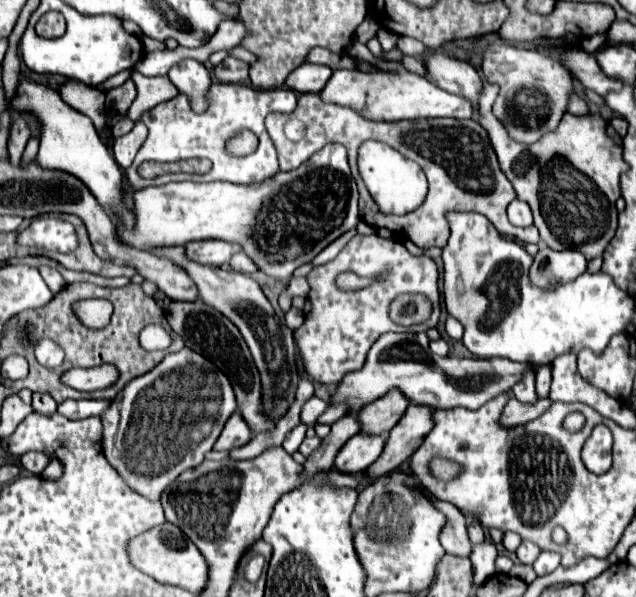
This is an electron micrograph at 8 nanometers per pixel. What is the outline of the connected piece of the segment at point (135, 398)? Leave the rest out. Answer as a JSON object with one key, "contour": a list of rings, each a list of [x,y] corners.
{"contour":[[[182,348],[176,354],[168,354],[156,368],[138,376],[124,388],[112,406],[102,416],[102,450],[112,468],[120,472],[124,482],[146,496],[148,500],[160,500],[162,490],[184,470],[202,464],[204,454],[212,450],[226,420],[236,412],[236,398],[230,380],[208,358]]]}

